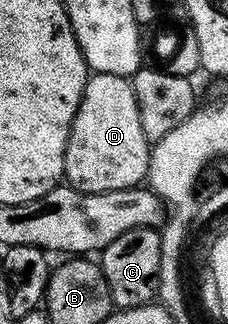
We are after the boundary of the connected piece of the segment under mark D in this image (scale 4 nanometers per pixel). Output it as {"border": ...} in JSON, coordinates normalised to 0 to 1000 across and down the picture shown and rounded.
{"border":[[[443,222],[390,231],[368,299],[289,438],[276,552],[307,577],[395,599],[588,580],[645,546],[654,466],[658,438],[640,414],[623,414],[623,373],[605,367],[605,315],[588,315],[575,244]]]}

